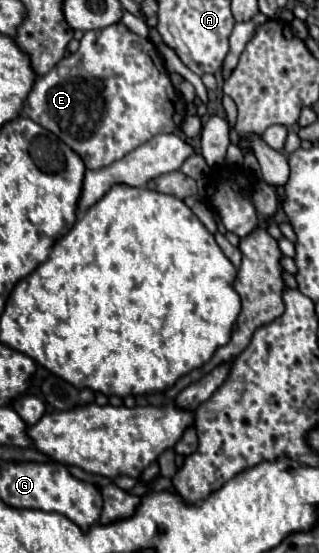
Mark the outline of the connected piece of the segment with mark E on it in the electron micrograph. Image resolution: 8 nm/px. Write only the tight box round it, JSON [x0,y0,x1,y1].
[23,22,185,170]

